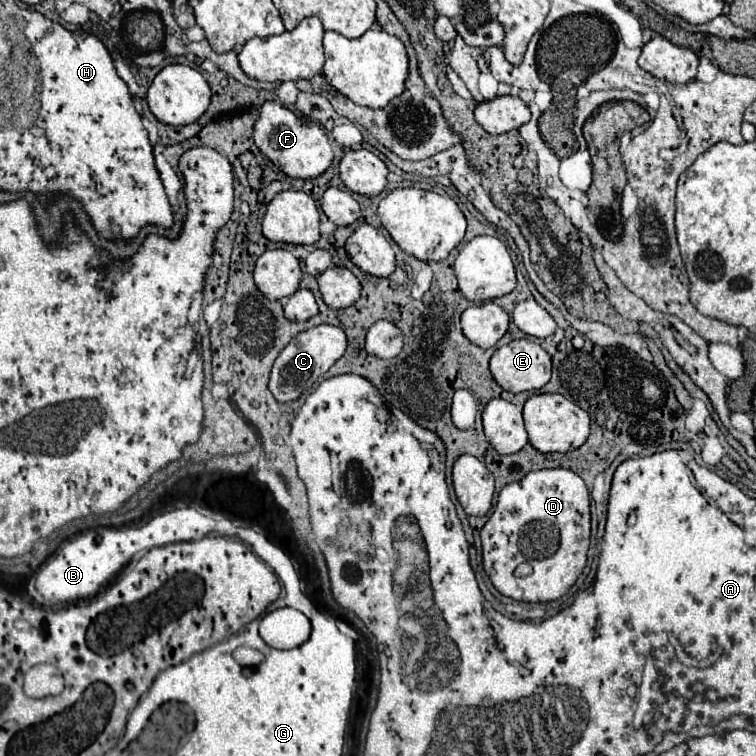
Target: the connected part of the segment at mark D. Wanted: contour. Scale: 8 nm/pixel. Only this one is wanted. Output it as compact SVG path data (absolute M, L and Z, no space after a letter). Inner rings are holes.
M564 468L528 472L522 480L506 484L498 494L498 504L480 530L482 540L482 566L490 576L494 588L520 602L552 602L564 596L586 566L586 554L590 546L590 494L584 480ZM530 562L534 572L524 578L516 578L514 570L518 564Z

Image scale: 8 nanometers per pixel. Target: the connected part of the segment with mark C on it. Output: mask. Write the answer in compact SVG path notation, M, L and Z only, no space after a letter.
M320 324L314 326L306 332L300 332L274 360L272 372L270 372L270 392L274 394L274 398L284 404L284 402L292 402L298 400L304 392L308 392L316 380L330 370L330 366L342 358L346 352L346 334L342 328L338 326L330 326L330 324Z

